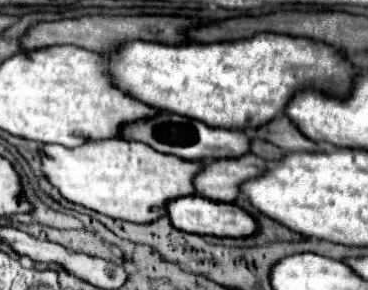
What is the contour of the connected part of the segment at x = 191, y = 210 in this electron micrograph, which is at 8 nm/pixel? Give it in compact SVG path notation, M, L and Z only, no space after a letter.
M182 196L182 198L168 200L166 212L168 212L168 218L170 218L174 228L184 230L184 232L192 232L192 234L240 238L240 236L250 236L256 232L254 218L230 202L214 202L214 200L200 198L200 196Z

